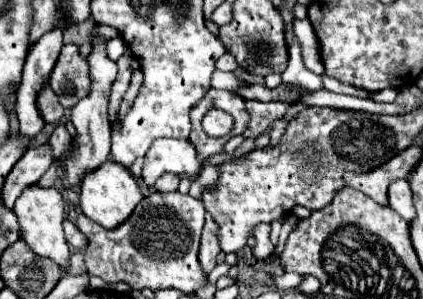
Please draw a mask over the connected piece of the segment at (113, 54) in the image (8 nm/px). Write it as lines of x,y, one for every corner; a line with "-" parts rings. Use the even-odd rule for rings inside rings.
115,37
115,39
111,39
109,45
107,45
107,55
109,55
113,61
117,61
125,49
127,49
127,47
125,47
125,43
121,41
121,37

